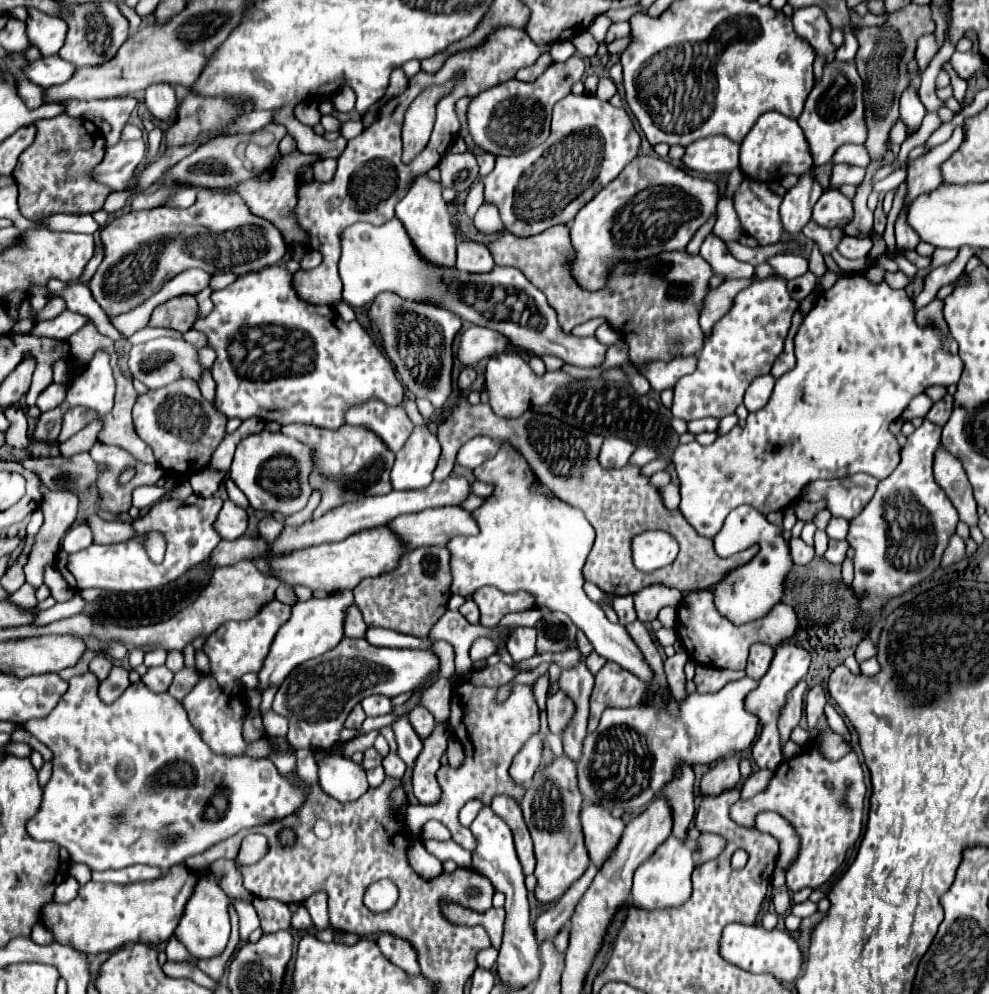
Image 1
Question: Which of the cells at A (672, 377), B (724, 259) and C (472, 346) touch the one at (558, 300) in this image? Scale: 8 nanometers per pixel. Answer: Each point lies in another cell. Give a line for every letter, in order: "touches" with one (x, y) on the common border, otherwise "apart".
A: touches (667, 361)
B: touches (707, 263)
C: apart

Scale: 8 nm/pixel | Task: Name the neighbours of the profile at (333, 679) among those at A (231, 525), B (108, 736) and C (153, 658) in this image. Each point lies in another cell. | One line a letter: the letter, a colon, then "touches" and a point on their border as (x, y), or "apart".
A: apart
B: touches (305, 748)
C: apart

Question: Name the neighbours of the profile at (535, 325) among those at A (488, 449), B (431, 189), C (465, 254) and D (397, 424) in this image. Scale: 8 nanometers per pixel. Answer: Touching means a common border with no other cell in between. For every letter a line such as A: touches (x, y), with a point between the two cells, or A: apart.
A: apart
B: touches (416, 249)
C: touches (474, 273)
D: apart

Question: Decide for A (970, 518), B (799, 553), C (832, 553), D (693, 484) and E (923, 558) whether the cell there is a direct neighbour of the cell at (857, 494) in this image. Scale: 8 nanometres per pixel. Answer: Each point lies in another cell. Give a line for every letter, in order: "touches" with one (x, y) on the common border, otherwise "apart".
A: apart
B: apart
C: apart
D: touches (839, 477)
E: touches (868, 502)

